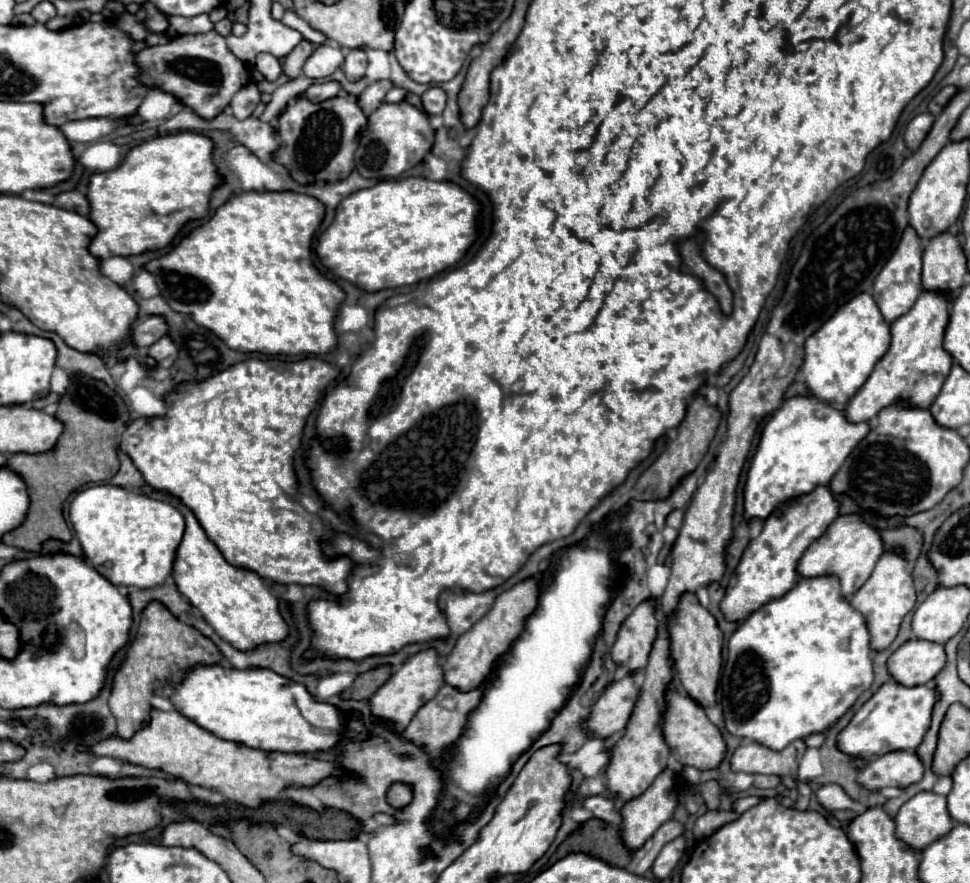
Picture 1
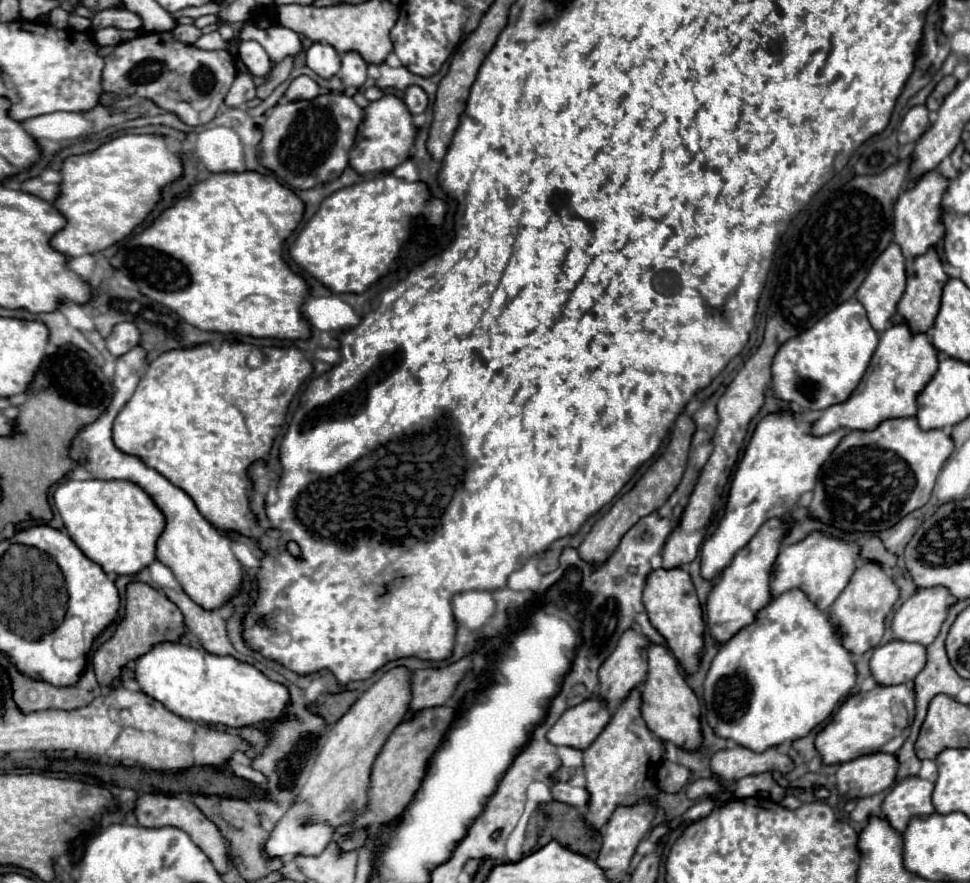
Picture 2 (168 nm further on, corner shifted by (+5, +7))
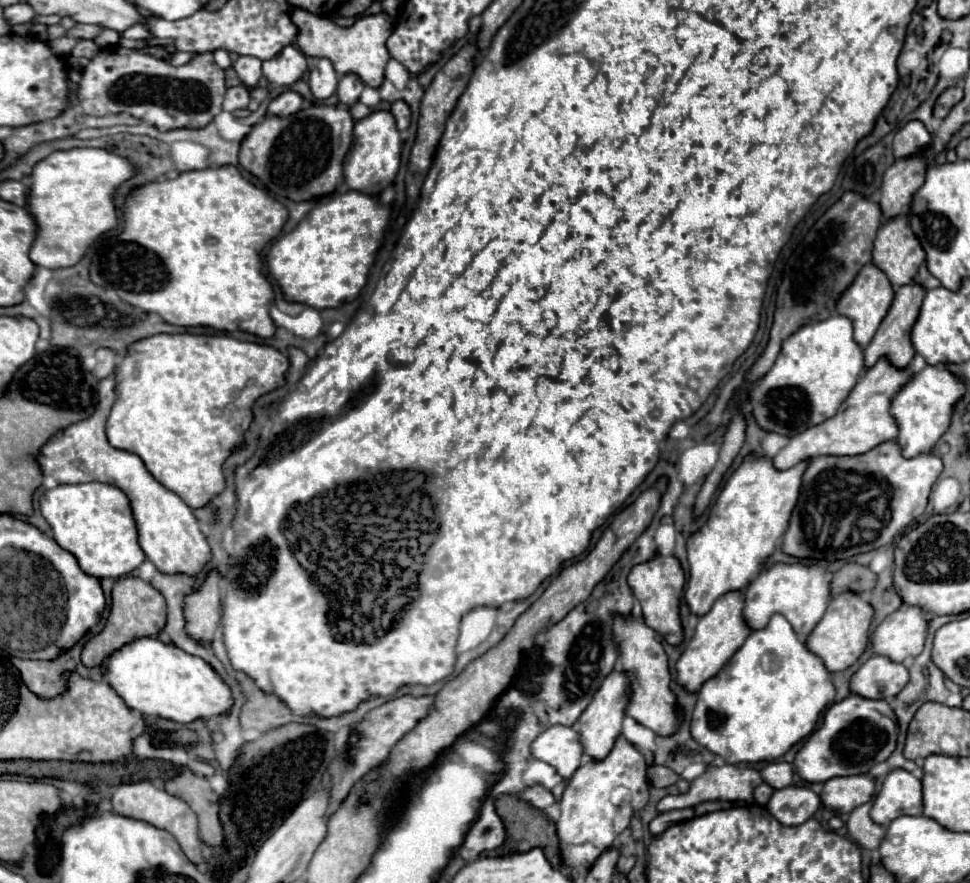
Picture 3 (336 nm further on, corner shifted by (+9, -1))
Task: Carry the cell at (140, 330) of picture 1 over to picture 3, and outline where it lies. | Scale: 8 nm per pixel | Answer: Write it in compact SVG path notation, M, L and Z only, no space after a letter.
M101 347L101 349L97 349L95 357L99 359L99 363L97 363L97 367L95 367L97 377L99 377L99 379L109 377L109 375L115 371L115 365L117 365L117 353L115 353L113 349L109 349L109 347Z

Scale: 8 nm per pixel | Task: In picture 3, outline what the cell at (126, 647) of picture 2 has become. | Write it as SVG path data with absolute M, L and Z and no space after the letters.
M123 577L113 587L113 605L105 623L105 629L95 635L81 653L81 661L85 667L99 667L109 655L119 651L141 637L157 637L167 623L167 607L161 593L157 593L151 585L141 581L139 577Z

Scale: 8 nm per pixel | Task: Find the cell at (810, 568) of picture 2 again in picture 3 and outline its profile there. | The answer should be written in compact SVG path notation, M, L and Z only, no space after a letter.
M775 563L763 569L745 587L745 619L751 629L763 629L773 613L781 613L793 625L797 635L805 639L817 621L821 621L827 605L831 601L831 577L821 565L803 563Z

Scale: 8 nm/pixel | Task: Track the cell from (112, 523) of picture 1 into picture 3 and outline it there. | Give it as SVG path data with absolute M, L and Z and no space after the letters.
M107 483L59 485L55 489L45 491L39 503L43 517L51 525L53 539L63 549L75 555L79 567L87 575L97 579L121 579L145 561L145 553L139 545L137 523L133 519L131 503L119 487Z

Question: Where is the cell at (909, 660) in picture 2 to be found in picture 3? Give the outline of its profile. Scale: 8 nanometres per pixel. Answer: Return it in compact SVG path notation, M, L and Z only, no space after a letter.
M873 655L851 679L851 691L867 699L895 697L909 683L909 669L883 655Z

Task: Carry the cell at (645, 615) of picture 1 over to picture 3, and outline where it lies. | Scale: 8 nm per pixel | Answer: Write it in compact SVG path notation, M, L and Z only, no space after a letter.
M613 669L603 679L603 683L601 683L599 691L593 695L593 701L589 703L589 707L581 713L581 717L573 725L573 729L577 729L581 733L581 743L589 757L603 759L611 751L617 735L621 733L621 725L623 725L623 717L625 717L629 699L631 699L631 681L629 681L627 673Z

